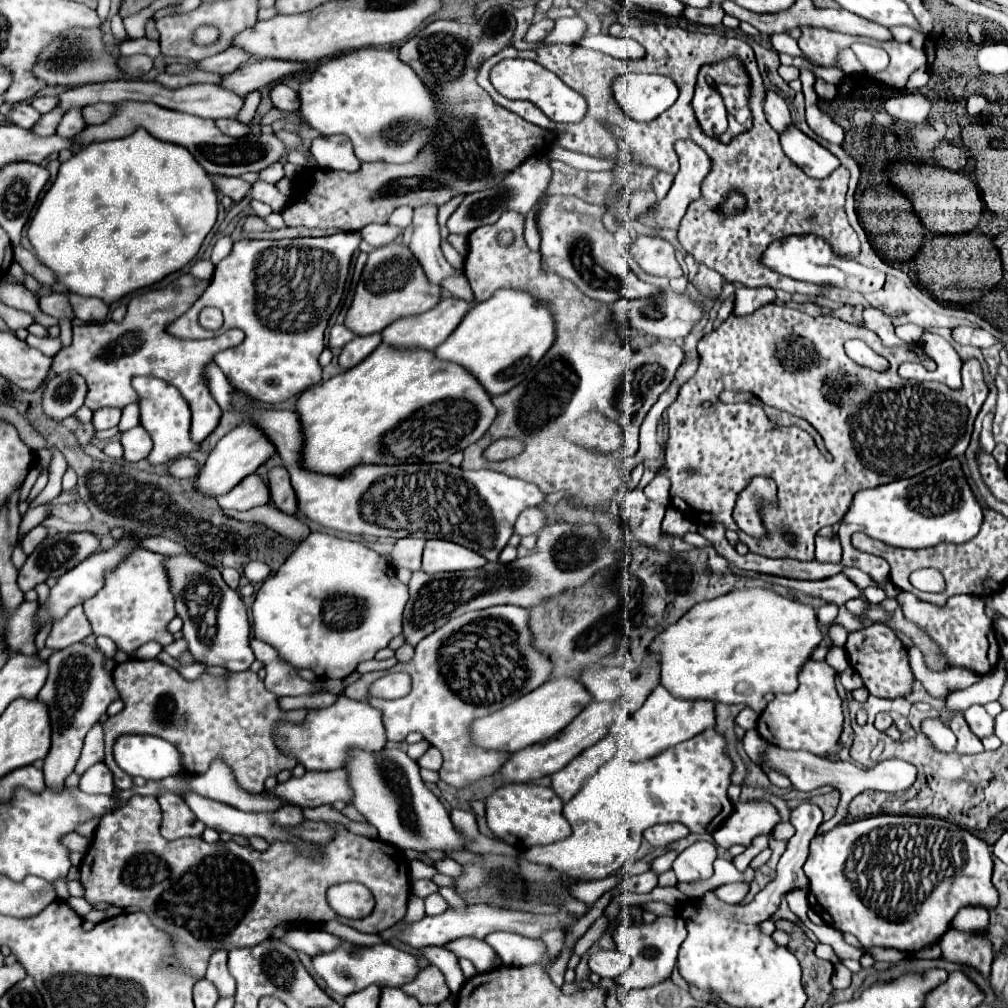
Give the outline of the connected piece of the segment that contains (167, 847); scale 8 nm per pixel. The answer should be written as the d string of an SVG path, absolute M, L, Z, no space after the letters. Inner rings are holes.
M135 794L130 801L107 813L100 819L94 841L90 843L82 863L80 863L80 881L86 889L86 899L95 904L99 901L116 905L120 909L140 907L148 913L150 921L174 937L178 961L184 963L184 969L202 979L208 967L208 959L216 949L234 949L234 947L252 947L272 937L272 931L282 921L290 923L326 923L338 919L362 933L380 933L406 915L408 905L408 865L400 849L394 849L388 843L368 839L362 835L350 833L342 823L330 823L334 837L328 843L318 845L318 857L306 857L292 843L270 843L266 851L256 851L252 847L242 847L236 841L228 843L206 843L202 837L184 837L180 841L166 841L160 835L160 805L152 795ZM344 881L356 881L366 885L374 899L374 911L364 919L346 919L338 917L326 901L326 889Z

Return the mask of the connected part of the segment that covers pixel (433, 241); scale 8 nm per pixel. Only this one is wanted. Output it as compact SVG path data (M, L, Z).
M424 205L414 209L414 219L412 219L414 235L410 241L410 249L424 267L428 281L440 285L442 279L454 275L454 267L442 255L436 215L438 215L436 205Z

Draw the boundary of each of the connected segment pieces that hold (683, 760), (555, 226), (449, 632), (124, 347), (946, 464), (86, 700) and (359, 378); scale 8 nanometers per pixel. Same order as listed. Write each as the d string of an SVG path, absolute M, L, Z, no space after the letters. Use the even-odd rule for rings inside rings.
M716 729L704 731L652 759L630 763L624 757L612 757L594 777L564 805L572 833L566 839L548 845L536 845L522 851L524 859L550 865L568 873L572 881L604 879L620 871L628 857L634 857L642 843L644 829L656 823L684 823L690 833L706 833L716 819L716 827L732 815L728 799L732 759L726 755L726 739Z
M546 195L538 205L538 227L542 235L542 265L546 271L554 271L570 281L574 281L580 291L596 301L616 303L622 297L638 299L646 295L654 295L660 289L640 281L630 267L614 253L614 237L602 225L604 207L588 205L578 197L562 197L562 195Z
M496 605L468 613L468 617L450 619L416 645L414 657L408 663L396 663L390 671L364 673L356 683L348 685L344 693L350 699L368 699L372 707L382 711L388 741L404 741L412 731L422 733L424 739L444 755L444 765L438 771L440 779L452 787L468 787L474 781L494 775L510 755L474 745L470 739L470 723L510 705L514 699L546 683L550 675L552 661L532 647L528 609ZM396 671L404 671L412 677L410 695L396 701L370 699L368 687L372 681Z
M182 275L170 285L162 289L148 289L140 295L134 295L128 305L128 313L122 323L106 321L106 323L90 323L74 327L72 345L62 349L52 363L54 371L76 369L88 383L86 407L92 411L100 407L126 407L139 402L136 391L132 389L130 381L136 375L158 377L168 385L174 385L180 395L188 401L192 409L192 439L198 443L204 441L220 423L222 409L214 401L208 391L204 369L208 363L214 361L214 355L236 347L242 343L244 333L240 329L228 329L220 337L206 339L206 341L182 341L166 333L166 327L176 321L182 313L186 313L196 299L206 291L210 281L200 281L192 275Z
M950 457L916 477L892 481L892 493L891 483L858 491L838 529L844 555L842 561L834 567L858 567L872 579L884 583L888 581L888 563L880 557L856 551L850 543L854 531L868 533L870 537L880 539L892 547L921 549L938 543L966 543L978 535L982 521L982 507L966 481L960 459Z
M84 643L70 645L66 649L56 651L48 659L50 675L46 685L40 689L38 699L50 707L52 721L52 747L48 757L44 759L44 779L46 787L60 791L64 787L64 779L74 771L76 761L80 757L84 737L94 723L98 723L100 715L106 713L106 707L118 699L118 691L114 687L112 675L108 675L102 667L106 657L100 649L92 649Z
M380 343L364 361L360 361L360 365L324 381L318 383L316 387L306 389L298 403L296 409L300 413L302 419L302 427L304 427L304 453L302 453L302 465L308 467L310 471L316 473L324 473L324 475L342 475L346 471L350 471L352 467L360 465L360 463L376 463L376 465L394 465L394 463L442 463L446 461L452 453L466 449L468 445L476 443L492 425L494 417L496 417L496 407L492 405L492 397L486 393L486 389L478 383L478 379L466 371L464 367L460 367L458 363L450 363L450 361L440 361L434 351L396 351L394 347L388 347L386 343Z

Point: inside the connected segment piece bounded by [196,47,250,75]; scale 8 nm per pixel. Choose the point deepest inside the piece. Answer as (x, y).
(223, 63)

